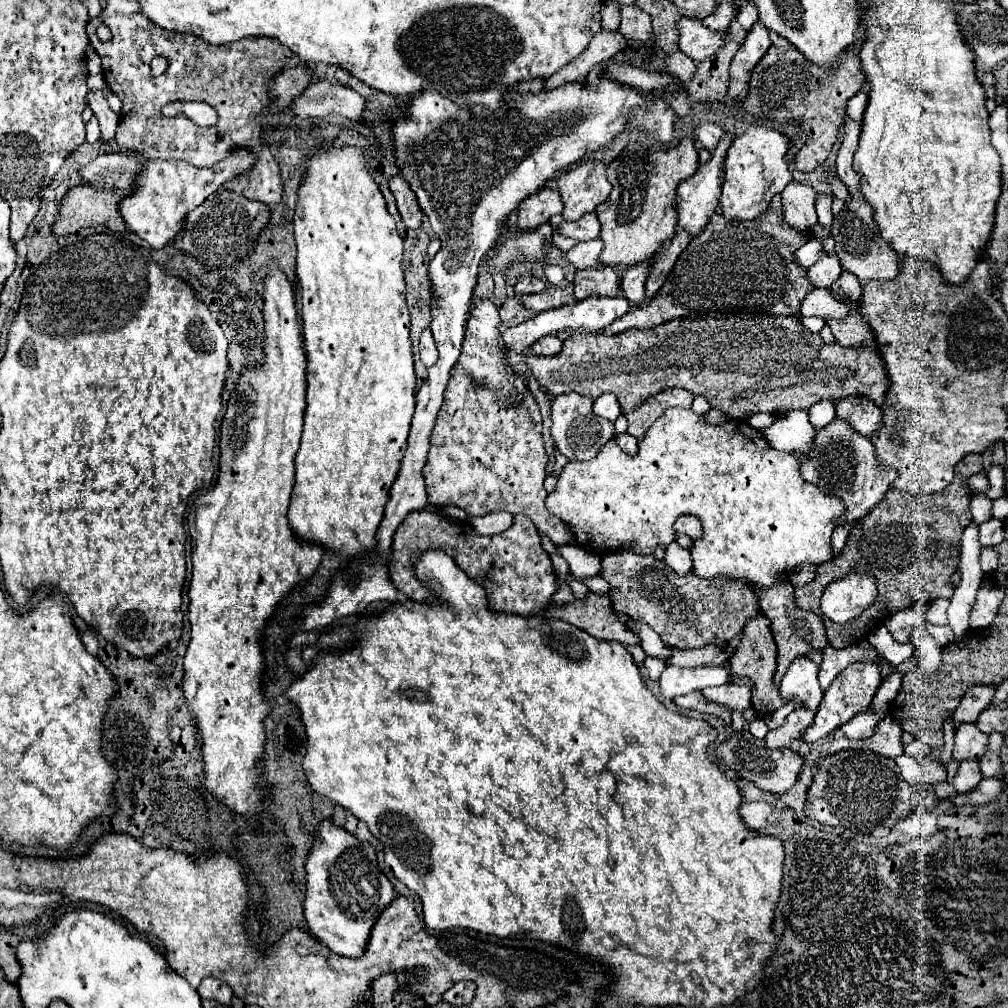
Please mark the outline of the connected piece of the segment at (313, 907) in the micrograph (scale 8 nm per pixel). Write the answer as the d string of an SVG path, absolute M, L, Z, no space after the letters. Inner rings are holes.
M324 820L316 828L312 850L308 854L304 870L304 918L308 922L308 930L334 954L348 958L362 956L372 924L394 898L390 880L378 868L374 846L368 842L360 842L348 830L334 826L330 820Z

